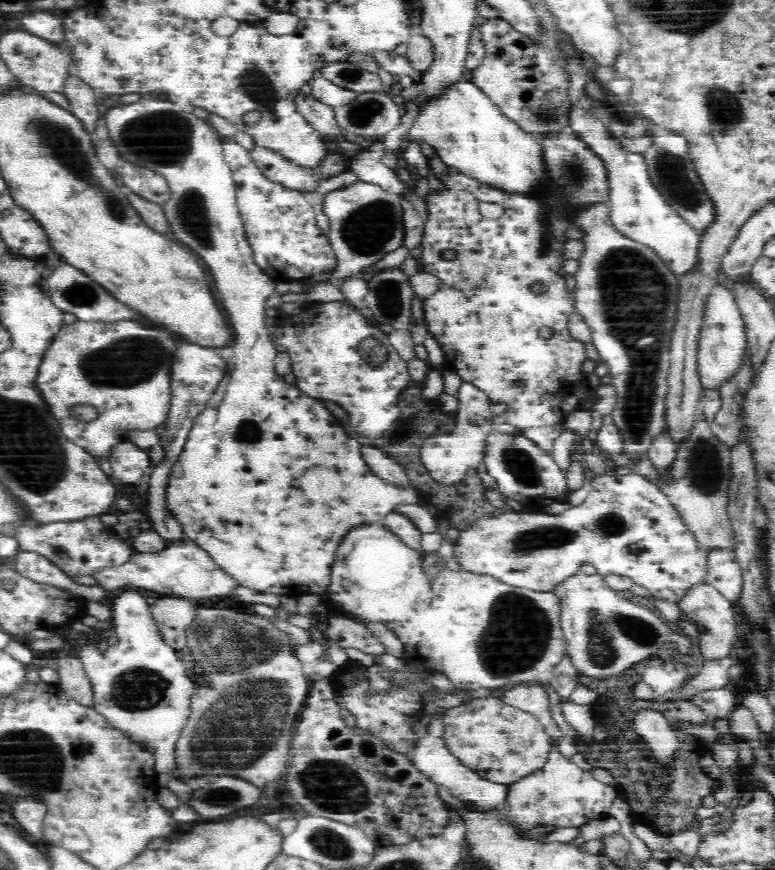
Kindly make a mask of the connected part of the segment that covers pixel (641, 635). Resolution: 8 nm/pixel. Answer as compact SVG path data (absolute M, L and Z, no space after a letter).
M574 572L555 585L553 592L561 602L561 625L567 640L567 652L573 666L585 676L594 679L616 676L632 664L660 652L668 644L674 644L678 652L682 652L682 658L690 650L688 635L661 616L656 608L637 602L630 594L622 596L622 592L612 590L601 573L593 577Z

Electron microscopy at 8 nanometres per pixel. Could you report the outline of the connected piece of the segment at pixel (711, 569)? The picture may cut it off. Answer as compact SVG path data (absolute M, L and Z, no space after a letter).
M715 547L707 552L706 578L732 604L738 606L743 593L743 572L732 547Z

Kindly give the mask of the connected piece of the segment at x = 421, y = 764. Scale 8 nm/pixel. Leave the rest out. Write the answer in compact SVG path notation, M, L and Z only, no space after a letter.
M426 735L419 740L415 748L413 762L421 771L429 776L435 784L444 785L451 796L473 802L473 806L492 808L492 806L505 806L506 785L498 784L482 778L477 772L464 766L446 746L442 736Z

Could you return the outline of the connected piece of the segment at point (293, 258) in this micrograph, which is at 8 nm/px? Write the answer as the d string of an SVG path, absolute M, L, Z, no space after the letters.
M219 136L222 154L230 165L237 186L237 204L251 241L256 264L276 282L302 280L336 267L337 260L327 235L316 225L314 206L303 193L268 180L254 164L250 151L233 137Z

